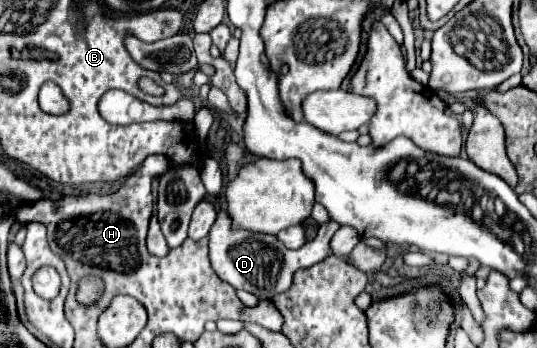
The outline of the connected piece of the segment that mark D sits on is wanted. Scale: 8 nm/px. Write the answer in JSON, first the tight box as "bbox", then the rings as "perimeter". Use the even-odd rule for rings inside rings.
{"bbox":[210,210,340,300],"perimeter":[[[226,210],[218,212],[218,218],[210,230],[210,262],[216,274],[234,286],[236,290],[246,290],[262,300],[270,300],[276,294],[282,294],[288,290],[294,282],[296,270],[304,270],[306,266],[312,266],[316,262],[322,262],[330,254],[330,238],[340,226],[336,222],[326,222],[320,226],[314,240],[306,242],[298,250],[288,250],[276,236],[250,232],[250,230],[236,230],[232,228],[232,218],[228,218]]]}

